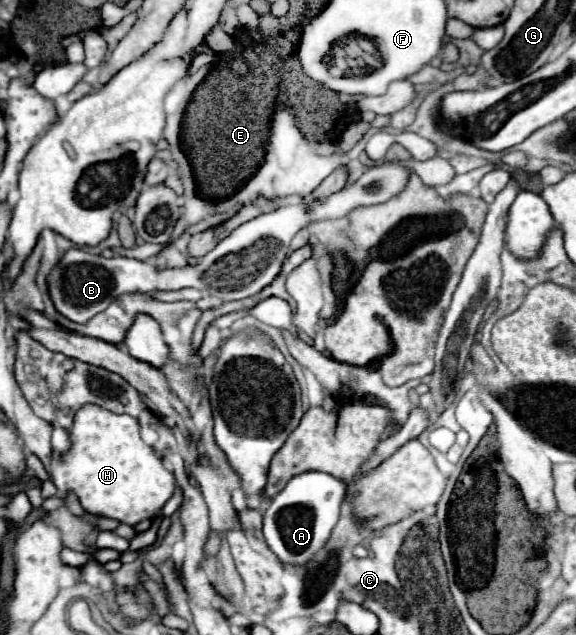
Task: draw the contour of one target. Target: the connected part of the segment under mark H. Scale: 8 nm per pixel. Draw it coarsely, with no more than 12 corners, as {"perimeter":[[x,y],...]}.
{"perimeter":[[86,404],[52,460],[60,498],[134,526],[174,476],[136,418]]}

